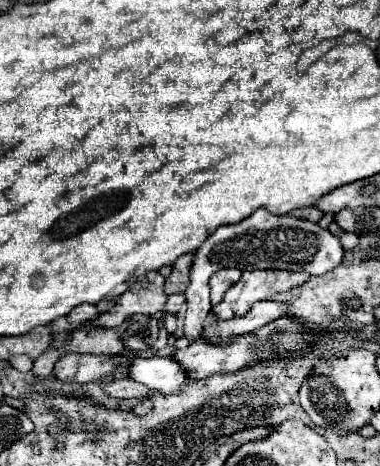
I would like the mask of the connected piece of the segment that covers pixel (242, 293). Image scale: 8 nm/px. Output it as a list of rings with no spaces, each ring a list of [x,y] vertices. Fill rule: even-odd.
[[[279,269],[245,271],[239,283],[235,283],[225,293],[225,299],[213,307],[215,317],[221,321],[243,317],[253,303],[265,301],[275,293],[299,287],[305,281],[309,281],[309,277],[311,277],[309,273],[285,273]]]

